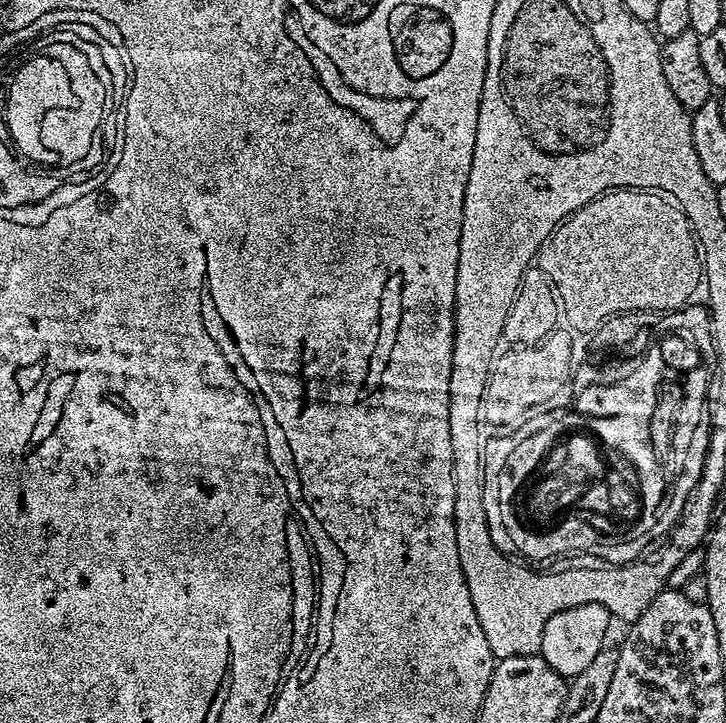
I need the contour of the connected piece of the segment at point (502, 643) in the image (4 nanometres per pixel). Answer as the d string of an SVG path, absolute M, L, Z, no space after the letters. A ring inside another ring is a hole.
M450 420L450 442L456 491L454 530L458 538L458 558L462 562L482 634L486 634L486 642L490 642L496 660L537 655L546 621L562 610L570 610L570 606L596 604L596 582L600 582L600 592L612 594L650 594L653 600L661 592L652 588L656 580L632 580L632 576L628 576L628 580L616 580L616 576L604 576L604 580L600 580L602 570L596 570L593 576L583 579L584 582L566 582L564 577L548 573L557 571L556 558L554 561L548 556L534 558L533 554L530 560L517 562L514 554L504 555L491 541L487 511L483 509L482 428L472 420Z

